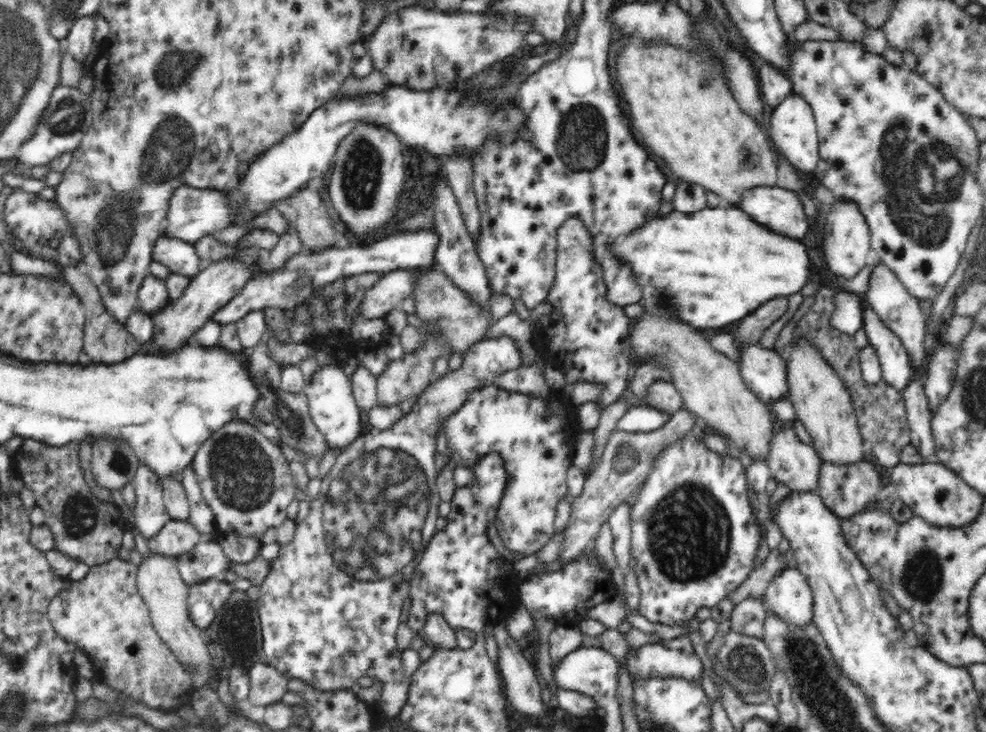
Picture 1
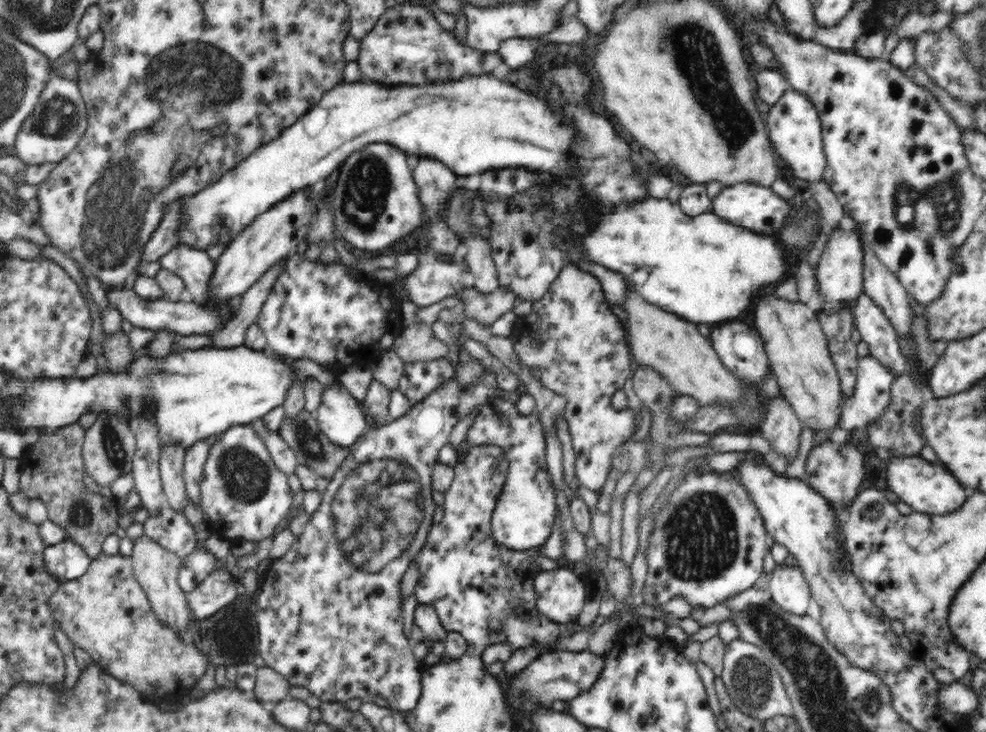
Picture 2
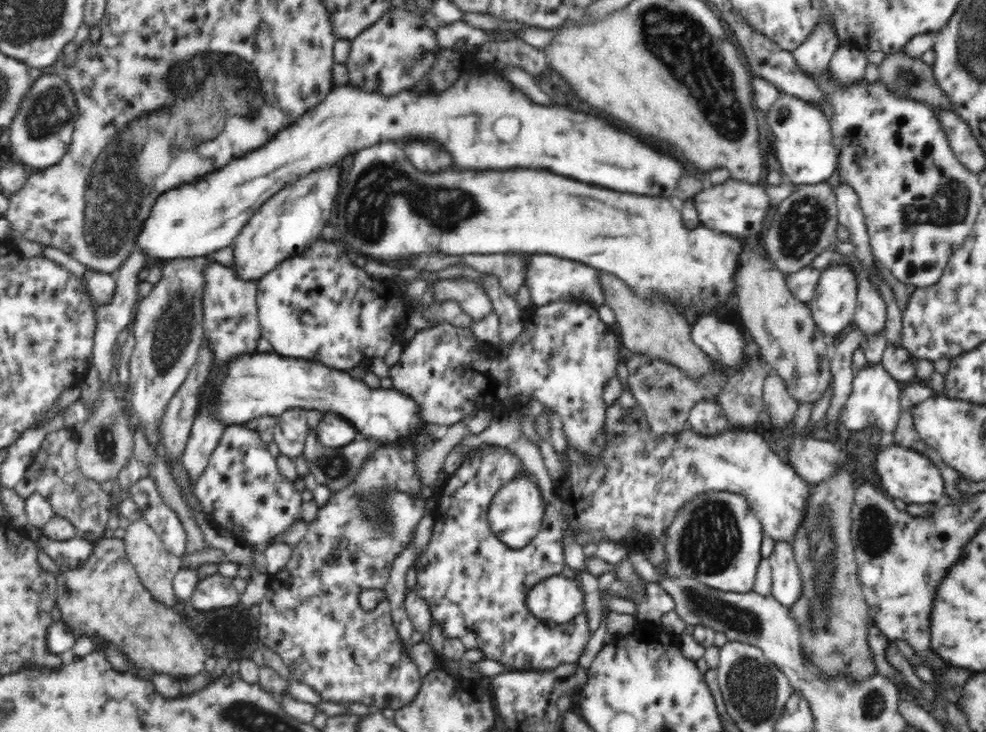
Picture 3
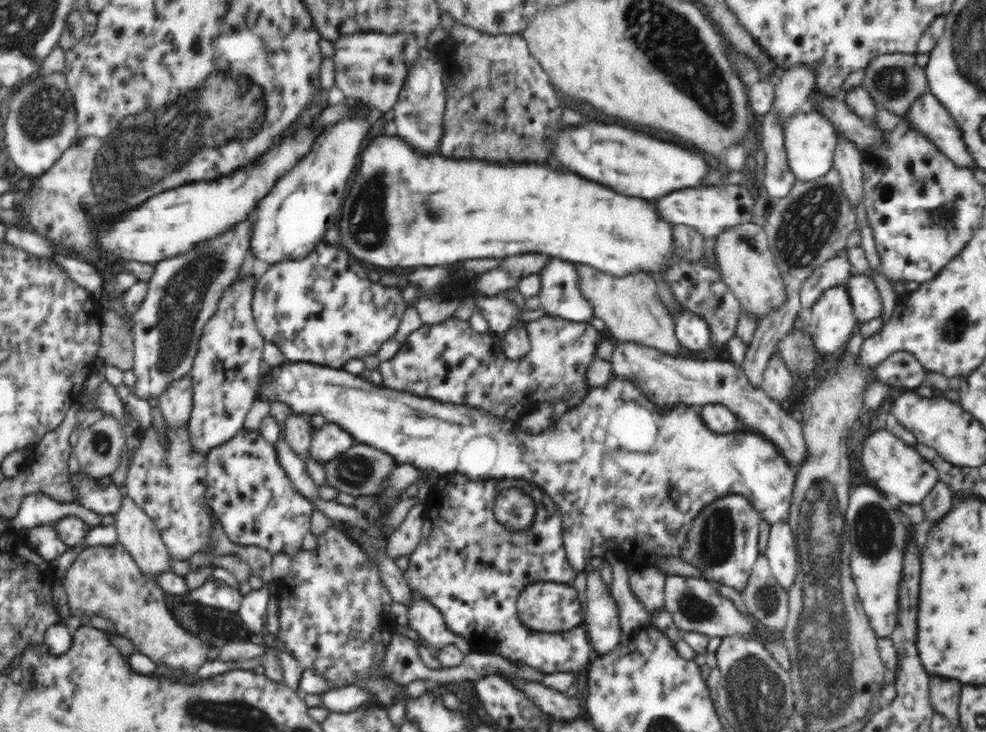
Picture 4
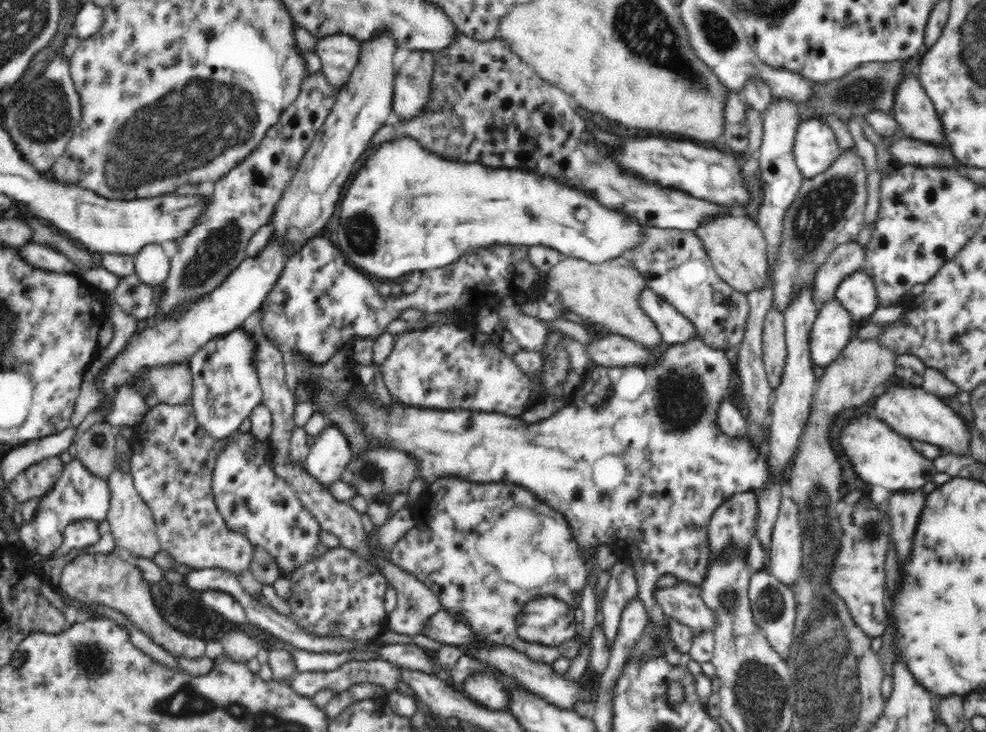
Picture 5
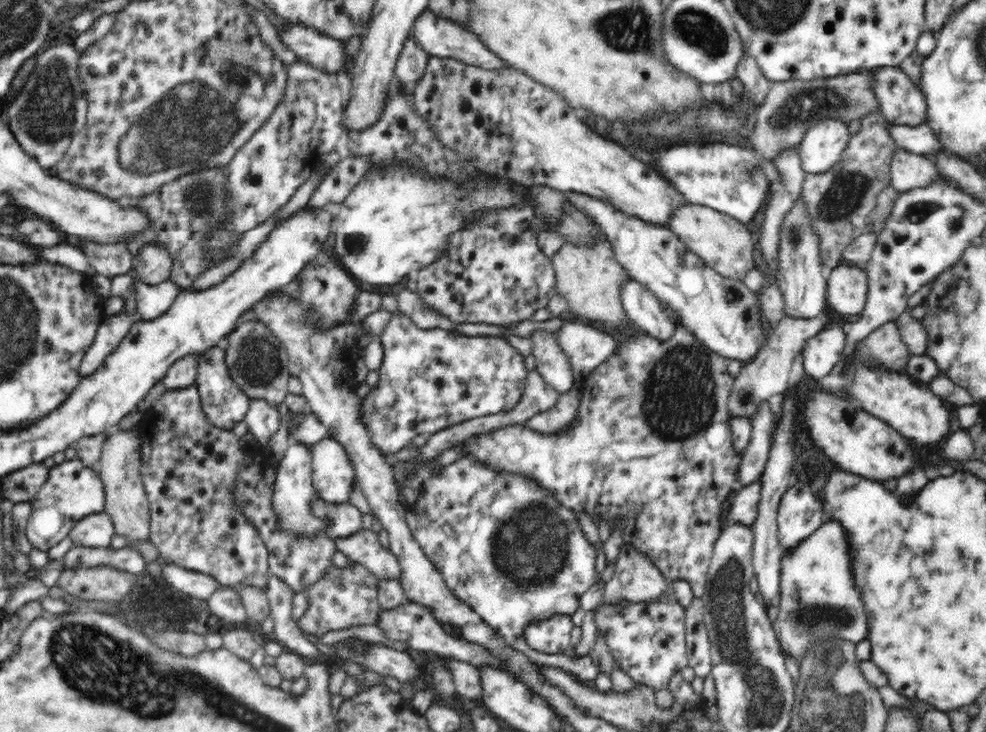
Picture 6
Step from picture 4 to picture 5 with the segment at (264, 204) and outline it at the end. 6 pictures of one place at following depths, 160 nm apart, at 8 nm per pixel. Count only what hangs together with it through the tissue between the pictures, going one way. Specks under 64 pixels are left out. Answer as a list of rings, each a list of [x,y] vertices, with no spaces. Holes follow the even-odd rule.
[[[386,27],[369,40],[361,41],[356,67],[339,88],[338,100],[323,129],[312,142],[299,171],[272,214],[272,237],[284,237],[301,246],[328,224],[354,164],[366,152],[372,136],[388,122],[393,110],[394,54],[398,48],[399,42]]]

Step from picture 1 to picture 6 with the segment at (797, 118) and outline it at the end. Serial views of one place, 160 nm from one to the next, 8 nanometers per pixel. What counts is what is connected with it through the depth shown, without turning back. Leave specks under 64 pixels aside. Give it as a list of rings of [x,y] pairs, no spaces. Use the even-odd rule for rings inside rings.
[[[839,118],[824,119],[812,126],[798,148],[804,172],[823,173],[838,165],[851,138],[848,128]]]

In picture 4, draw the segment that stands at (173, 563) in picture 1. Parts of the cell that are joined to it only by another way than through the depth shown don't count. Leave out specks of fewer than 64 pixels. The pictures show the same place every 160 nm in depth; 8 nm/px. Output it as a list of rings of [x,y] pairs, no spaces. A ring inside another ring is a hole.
[[[121,489],[121,504],[120,510],[114,514],[114,524],[118,533],[118,543],[122,545],[136,562],[136,565],[146,575],[153,577],[164,572],[170,572],[170,556],[167,551],[167,546],[161,540],[160,532],[152,521],[146,515],[146,512],[125,492]]]

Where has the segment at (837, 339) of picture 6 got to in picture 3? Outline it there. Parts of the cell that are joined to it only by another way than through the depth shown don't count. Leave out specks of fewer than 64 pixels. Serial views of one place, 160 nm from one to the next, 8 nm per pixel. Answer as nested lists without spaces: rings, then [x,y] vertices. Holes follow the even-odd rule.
[[[847,262],[830,264],[821,270],[814,294],[807,306],[811,310],[811,317],[826,337],[834,339],[851,329],[857,306],[858,282],[859,276],[854,272],[851,264],[847,264]]]

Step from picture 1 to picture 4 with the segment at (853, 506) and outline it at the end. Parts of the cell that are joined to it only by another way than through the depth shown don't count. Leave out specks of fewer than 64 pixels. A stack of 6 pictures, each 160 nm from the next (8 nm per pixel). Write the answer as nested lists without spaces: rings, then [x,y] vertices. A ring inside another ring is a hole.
[[[616,341],[609,362],[616,375],[632,379],[643,390],[643,394],[648,395],[652,403],[659,407],[678,401],[698,406],[722,404],[742,418],[744,424],[762,432],[794,468],[804,460],[805,444],[798,418],[782,410],[782,401],[768,396],[759,386],[752,385],[746,371],[734,362],[674,358],[674,355],[661,353],[652,347],[632,341]]]

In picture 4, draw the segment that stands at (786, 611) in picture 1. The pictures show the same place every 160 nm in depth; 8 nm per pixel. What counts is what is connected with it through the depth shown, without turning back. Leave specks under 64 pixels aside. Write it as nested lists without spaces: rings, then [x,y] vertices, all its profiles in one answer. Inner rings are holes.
[[[782,520],[771,524],[766,542],[768,547],[764,555],[768,560],[771,572],[780,586],[788,591],[800,570],[797,547],[789,522]]]

